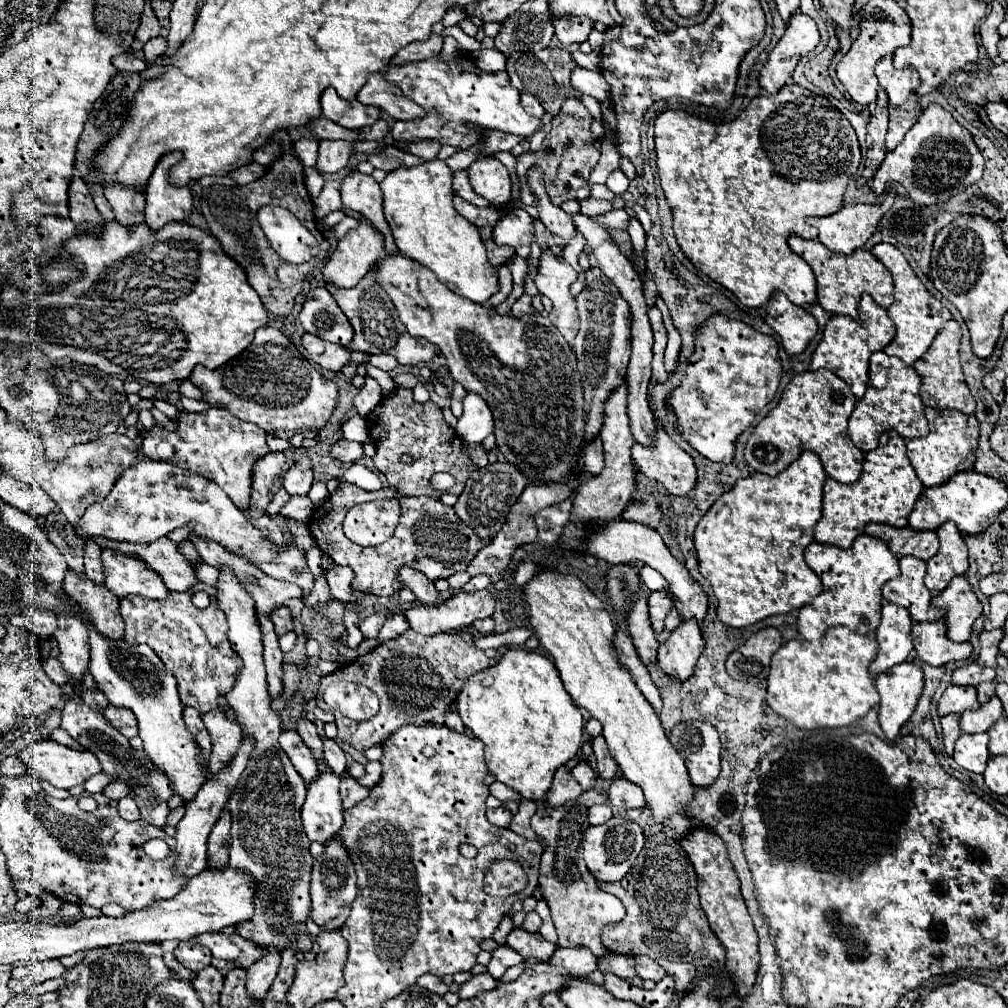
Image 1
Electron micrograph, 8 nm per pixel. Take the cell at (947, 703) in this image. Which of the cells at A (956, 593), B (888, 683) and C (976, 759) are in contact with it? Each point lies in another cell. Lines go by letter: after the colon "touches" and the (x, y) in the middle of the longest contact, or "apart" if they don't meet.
A: apart
B: apart
C: apart

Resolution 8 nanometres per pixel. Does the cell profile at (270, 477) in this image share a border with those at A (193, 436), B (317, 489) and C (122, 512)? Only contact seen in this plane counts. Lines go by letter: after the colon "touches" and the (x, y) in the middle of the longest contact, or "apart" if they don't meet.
A: touches (251, 477)
B: apart
C: touches (245, 515)

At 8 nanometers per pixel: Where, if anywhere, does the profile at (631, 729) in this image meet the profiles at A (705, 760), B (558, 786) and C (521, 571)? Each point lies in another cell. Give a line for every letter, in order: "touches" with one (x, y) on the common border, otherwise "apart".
A: touches (682, 757)
B: apart
C: touches (530, 578)

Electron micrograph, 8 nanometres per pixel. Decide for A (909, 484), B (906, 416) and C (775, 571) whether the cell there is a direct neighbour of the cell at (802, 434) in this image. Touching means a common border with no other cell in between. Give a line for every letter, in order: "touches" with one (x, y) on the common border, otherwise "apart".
A: touches (850, 482)
B: touches (847, 431)
C: touches (795, 460)

